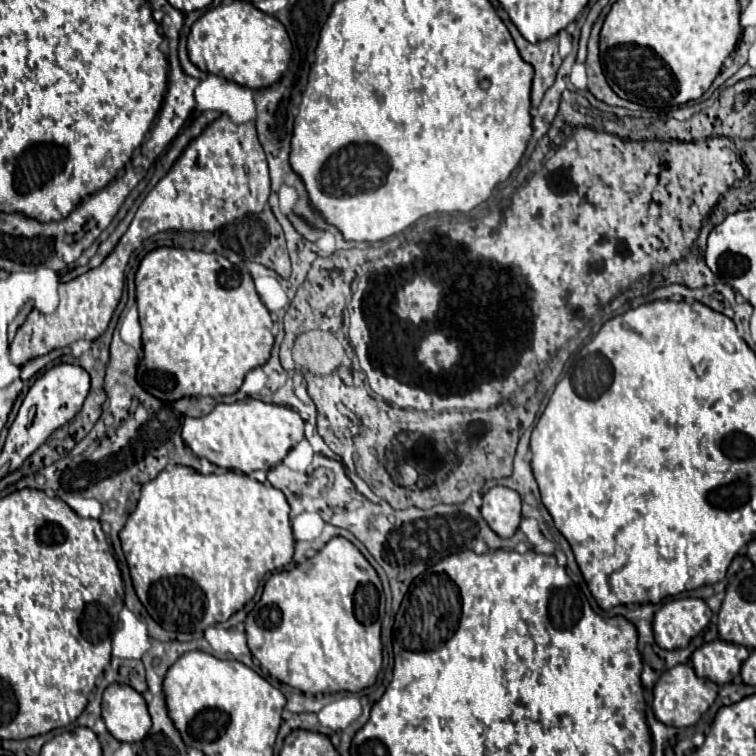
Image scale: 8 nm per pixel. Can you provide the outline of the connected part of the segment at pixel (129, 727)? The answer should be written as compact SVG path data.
M111 684L103 692L103 722L119 742L139 742L151 728L147 704L139 692L127 684Z

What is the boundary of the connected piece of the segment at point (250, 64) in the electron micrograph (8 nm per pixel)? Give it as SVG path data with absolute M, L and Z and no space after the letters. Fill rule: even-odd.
M229 2L207 10L193 26L187 40L191 62L201 70L251 90L275 84L289 66L291 40L285 26L269 14L257 10L251 2Z

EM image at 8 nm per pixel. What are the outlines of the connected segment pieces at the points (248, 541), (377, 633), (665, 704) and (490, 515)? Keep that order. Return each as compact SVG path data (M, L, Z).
M167 466L155 480L143 484L141 488L141 498L139 504L135 508L135 512L127 518L125 528L119 534L121 544L123 544L123 552L131 570L131 578L133 578L133 586L135 592L139 596L139 600L143 602L143 606L147 608L147 612L151 614L151 618L161 624L165 630L177 630L177 632L203 632L205 628L225 622L229 620L231 614L235 614L237 610L241 610L257 592L259 582L273 570L279 570L283 566L287 566L293 558L293 532L291 532L291 520L289 520L289 504L285 500L285 494L269 484L261 484L245 474L235 474L235 472L225 472L225 474L199 474L187 466Z
M337 536L333 540L329 540L325 544L323 550L319 550L311 560L295 566L293 570L283 570L283 572L277 572L277 574L271 574L271 578L265 582L265 588L263 588L263 594L261 594L261 600L257 602L257 618L255 618L255 626L249 626L249 622L245 622L245 632L247 632L247 646L253 654L253 658L259 660L259 664L273 676L277 678L279 682L283 684L289 684L297 690L301 690L303 694L319 694L319 692L325 692L325 694L331 694L331 692L361 692L365 688L369 688L375 680L377 680L377 674L381 670L381 616L379 616L379 610L381 610L381 602L383 602L383 588L381 588L381 580L377 576L377 572L373 570L373 566L365 560L365 556L345 538Z
M677 664L675 668L665 670L657 680L653 688L653 712L663 724L685 728L685 726L693 726L709 710L715 698L717 698L715 682L711 684L705 678L697 678L693 672L693 666L689 664Z
M493 486L483 494L481 516L497 536L511 538L521 522L519 494L505 486Z

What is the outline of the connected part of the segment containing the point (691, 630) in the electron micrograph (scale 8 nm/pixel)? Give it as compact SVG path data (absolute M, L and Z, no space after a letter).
M675 598L665 602L653 620L653 634L659 648L679 650L709 624L711 610L701 598Z

